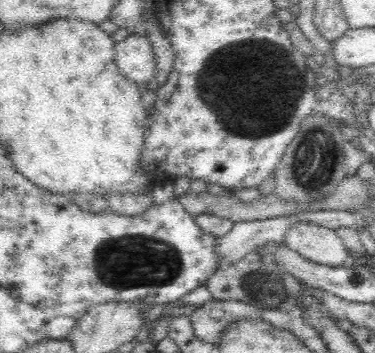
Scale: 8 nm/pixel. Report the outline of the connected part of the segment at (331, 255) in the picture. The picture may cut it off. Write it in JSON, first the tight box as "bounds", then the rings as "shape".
{"bounds":[284,221,352,267],"shape":[[[297,221],[284,236],[284,243],[307,260],[331,267],[342,266],[352,254],[335,230],[308,221]]]}

